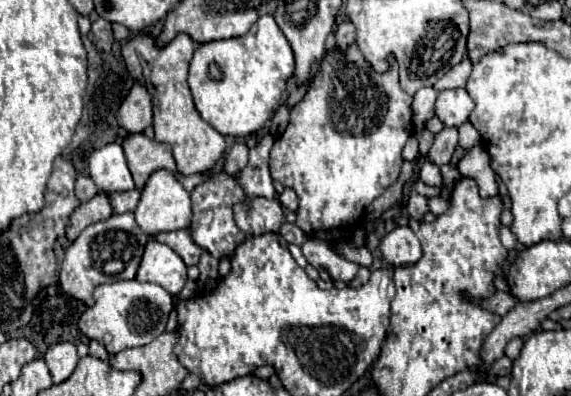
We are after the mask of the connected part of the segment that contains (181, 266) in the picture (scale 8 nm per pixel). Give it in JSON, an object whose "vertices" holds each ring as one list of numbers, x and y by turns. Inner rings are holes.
{"vertices":[[149,240,137,270,137,280,159,284,169,294,179,294,187,282,187,266,167,244]]}

